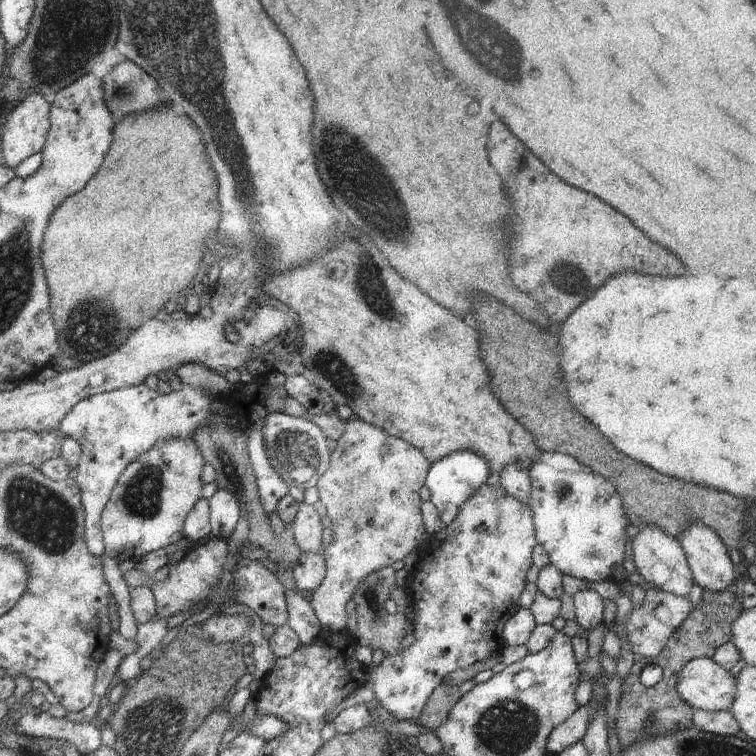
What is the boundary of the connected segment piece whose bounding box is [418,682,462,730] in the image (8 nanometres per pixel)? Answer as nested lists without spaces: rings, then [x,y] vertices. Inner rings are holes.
[[[445,682],[441,683],[433,691],[431,698],[422,710],[421,718],[418,720],[419,724],[435,730],[448,719],[451,709],[458,703],[461,697],[459,685],[448,685]]]

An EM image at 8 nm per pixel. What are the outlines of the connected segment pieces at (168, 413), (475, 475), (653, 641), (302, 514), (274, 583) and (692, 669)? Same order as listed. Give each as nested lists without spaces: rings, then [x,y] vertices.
[[[182,384],[179,391],[157,394],[145,385],[132,386],[83,399],[61,422],[61,432],[77,440],[81,460],[75,480],[80,484],[86,512],[85,538],[88,549],[95,556],[106,554],[106,540],[102,530],[105,507],[125,469],[140,454],[150,451],[159,439],[191,437],[192,432],[210,419],[210,399],[203,388]]]
[[[473,451],[454,452],[442,461],[432,464],[430,468],[428,479],[426,480],[426,487],[430,491],[430,500],[440,513],[440,518],[444,526],[450,525],[461,512],[462,506],[489,480],[492,470],[484,458],[481,458]]]
[[[649,586],[645,590],[642,604],[633,606],[624,627],[632,654],[639,654],[641,658],[656,657],[663,650],[671,633],[687,618],[691,609],[692,605],[687,598],[676,597],[657,587]]]
[[[301,500],[290,529],[294,532],[297,544],[308,553],[323,554],[323,524],[315,506]]]
[[[237,559],[233,573],[233,586],[235,587],[235,599],[246,609],[253,610],[263,623],[271,624],[275,629],[287,627],[289,612],[285,602],[285,591],[288,586],[277,576],[271,573],[261,561],[250,559]]]
[[[694,658],[677,673],[676,691],[692,709],[727,711],[736,691],[734,672],[721,668],[710,658]]]

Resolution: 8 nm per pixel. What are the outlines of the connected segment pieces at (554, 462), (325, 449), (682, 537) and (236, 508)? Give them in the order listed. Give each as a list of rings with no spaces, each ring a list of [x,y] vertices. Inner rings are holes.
[[[543,451],[540,458],[528,468],[532,492],[527,502],[536,525],[539,546],[547,553],[548,560],[561,574],[585,580],[585,584],[608,580],[609,570],[621,566],[628,548],[625,526],[628,522],[620,496],[613,485],[573,457],[561,453]]]
[[[271,411],[263,421],[263,438],[273,468],[290,487],[295,486],[301,493],[316,487],[330,467],[333,451],[329,448],[329,440],[313,421]]]
[[[692,523],[680,533],[677,540],[685,553],[686,563],[691,571],[694,584],[697,584],[703,591],[712,593],[722,593],[729,590],[733,579],[740,572],[735,570],[731,563],[726,546],[709,527],[701,523]]]
[[[219,488],[210,498],[211,536],[229,539],[235,532],[237,522],[241,520],[242,506],[239,499],[230,490]]]

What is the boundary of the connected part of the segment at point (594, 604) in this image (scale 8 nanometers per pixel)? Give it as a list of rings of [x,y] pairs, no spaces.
[[[593,589],[577,591],[572,595],[574,604],[574,618],[576,623],[588,632],[603,622],[601,612],[603,612],[604,601]]]

